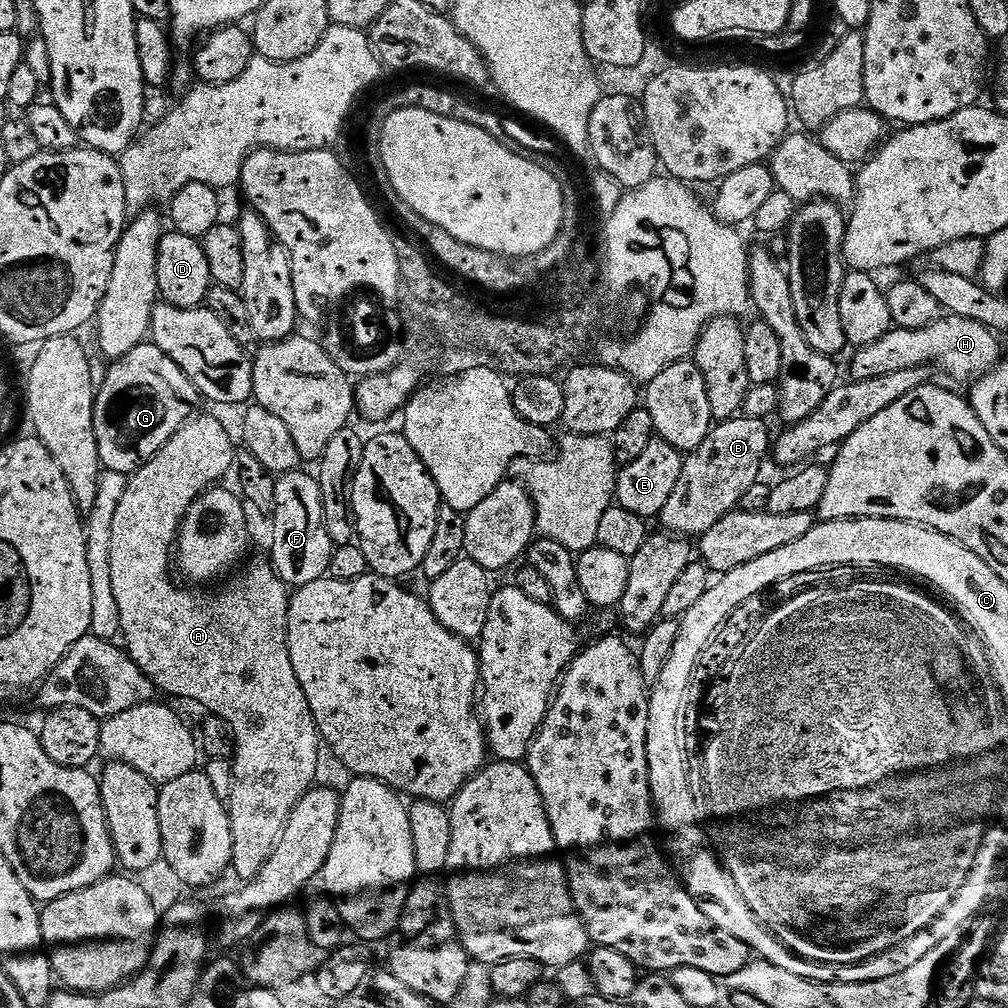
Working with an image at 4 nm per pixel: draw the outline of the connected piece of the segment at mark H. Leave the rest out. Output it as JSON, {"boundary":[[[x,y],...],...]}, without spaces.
{"boundary":[[[949,314],[925,328],[893,327],[882,338],[878,338],[878,342],[855,353],[856,361],[852,364],[852,372],[856,376],[853,377],[857,381],[865,382],[899,372],[914,372],[930,366],[926,364],[941,364],[954,379],[972,382],[991,373],[1000,363],[1002,353],[996,339],[998,339],[997,333],[982,322]]]}

